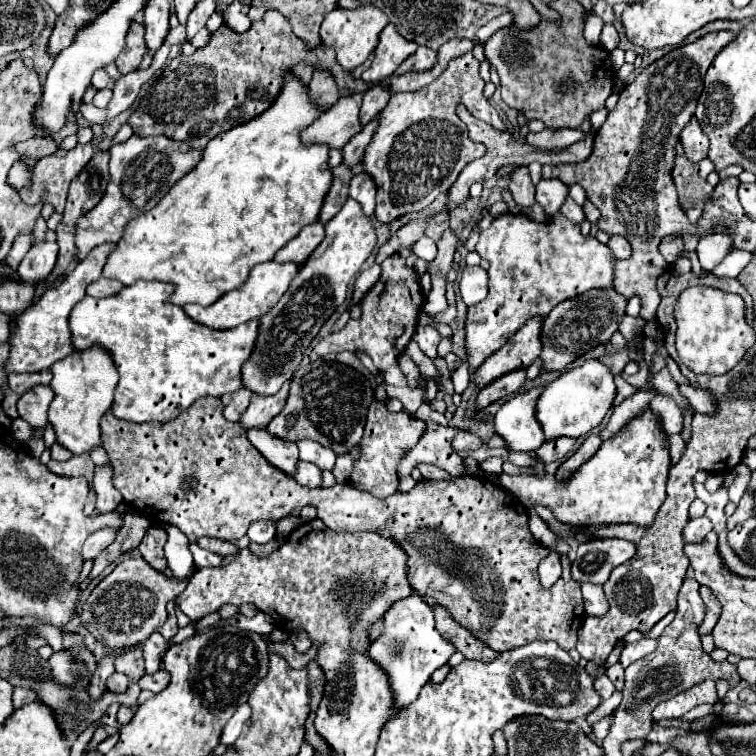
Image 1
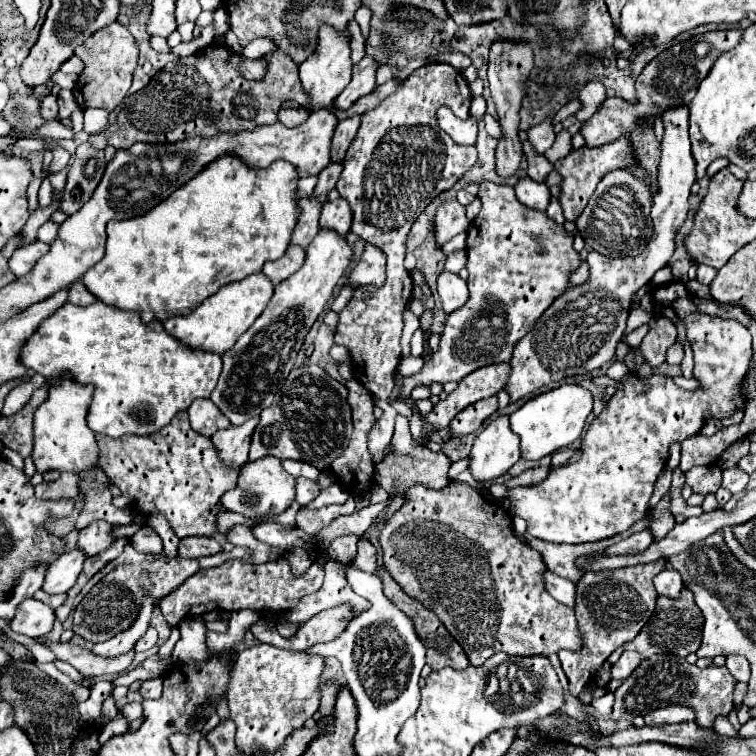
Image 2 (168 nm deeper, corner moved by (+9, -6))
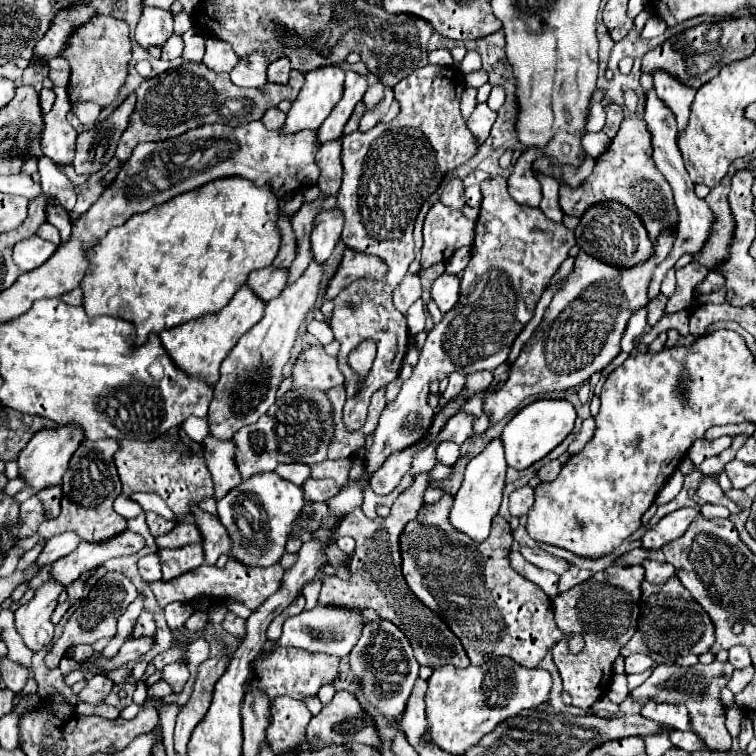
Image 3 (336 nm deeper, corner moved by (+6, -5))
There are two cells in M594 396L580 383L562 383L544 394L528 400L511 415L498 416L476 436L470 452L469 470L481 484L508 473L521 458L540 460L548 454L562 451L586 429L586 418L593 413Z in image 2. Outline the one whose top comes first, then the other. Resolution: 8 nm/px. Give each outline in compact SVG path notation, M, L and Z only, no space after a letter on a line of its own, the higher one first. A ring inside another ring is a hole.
M562 383L558 388L528 400L510 415L510 428L520 439L521 458L540 460L576 442L585 433L586 418L593 413L593 405L592 392L580 383Z
M510 415L498 416L476 436L469 470L481 484L495 480L521 459L520 439L510 428Z

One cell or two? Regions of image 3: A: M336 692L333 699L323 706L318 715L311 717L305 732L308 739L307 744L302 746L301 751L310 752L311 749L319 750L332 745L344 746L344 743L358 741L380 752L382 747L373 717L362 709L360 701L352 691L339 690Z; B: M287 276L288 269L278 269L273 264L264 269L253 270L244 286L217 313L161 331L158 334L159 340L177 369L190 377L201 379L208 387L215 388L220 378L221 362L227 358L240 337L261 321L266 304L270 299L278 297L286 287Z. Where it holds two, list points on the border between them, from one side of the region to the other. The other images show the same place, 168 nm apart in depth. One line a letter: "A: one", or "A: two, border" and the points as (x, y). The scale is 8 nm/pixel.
A: one
B: two, border (244, 286), (248, 286), (265, 304)

